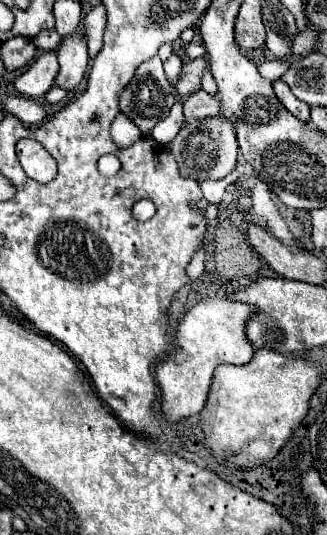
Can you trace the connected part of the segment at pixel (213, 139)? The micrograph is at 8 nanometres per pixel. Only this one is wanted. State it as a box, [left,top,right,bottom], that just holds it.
[166,117,238,183]

